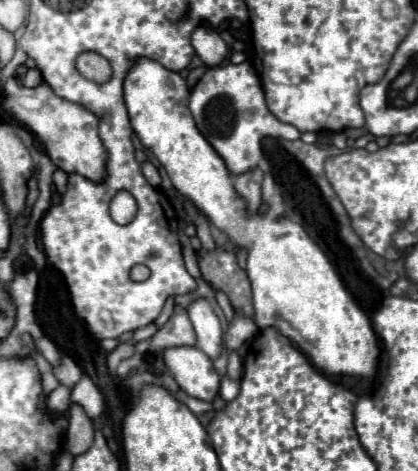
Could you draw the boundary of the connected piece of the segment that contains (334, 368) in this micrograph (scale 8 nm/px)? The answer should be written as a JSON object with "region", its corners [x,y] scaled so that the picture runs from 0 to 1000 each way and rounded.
{"region":[[[333,123],[328,136],[313,144],[313,153],[299,166],[299,221],[304,221],[309,255],[328,293],[385,344],[419,403],[438,412],[467,437],[471,450],[495,459],[495,467],[510,480],[538,493],[553,518],[591,531],[591,586],[600,594],[600,616],[605,616],[610,688],[620,696],[663,692],[663,701],[682,709],[687,718],[696,718],[744,760],[744,769],[778,794],[792,794],[792,798],[849,794],[849,798],[878,798],[878,803],[897,798],[907,735],[902,735],[902,713],[892,705],[883,671],[854,650],[854,641],[840,637],[821,599],[801,582],[787,548],[744,510],[730,484],[701,471],[682,454],[682,433],[651,369],[632,372],[629,408],[624,408],[629,433],[639,433],[639,450],[634,454],[596,450],[586,420],[577,420],[557,399],[557,378],[533,335],[514,323],[514,314],[486,293],[486,285],[467,268],[467,255],[452,238],[452,187],[443,170],[423,153],[404,153],[371,127]]]}

